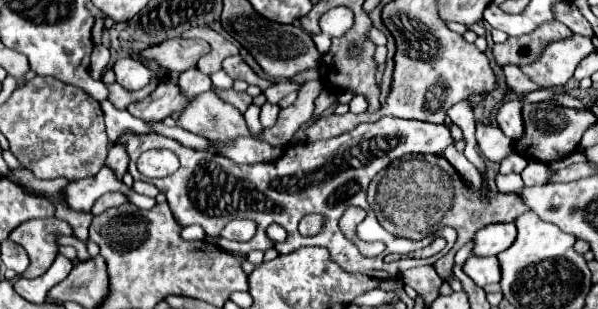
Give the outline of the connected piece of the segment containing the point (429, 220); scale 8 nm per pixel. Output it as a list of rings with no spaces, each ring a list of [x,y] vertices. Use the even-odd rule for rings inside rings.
[[[415,156],[399,166],[389,166],[383,172],[381,182],[371,182],[367,190],[367,200],[376,212],[377,219],[387,232],[397,234],[399,238],[419,240],[433,232],[419,232],[419,230],[433,230],[433,226],[451,226],[457,230],[457,242],[453,250],[435,264],[437,274],[447,282],[453,276],[453,256],[455,252],[473,238],[473,234],[495,222],[513,222],[515,216],[527,212],[527,206],[521,202],[517,194],[503,194],[503,192],[485,192],[483,202],[483,190],[471,190],[463,182],[457,171],[444,157]],[[377,194],[377,198],[376,198]],[[377,200],[377,203],[376,203]],[[407,226],[407,228],[399,228]]]

